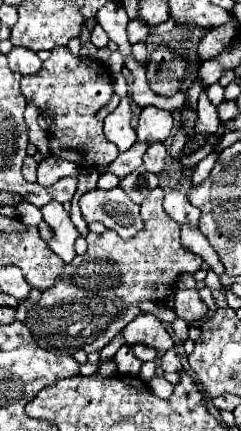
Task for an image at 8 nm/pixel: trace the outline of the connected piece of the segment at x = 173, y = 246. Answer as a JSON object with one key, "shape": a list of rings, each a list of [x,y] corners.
{"shape":[[[154,188],[148,198],[142,202],[142,216],[144,216],[144,228],[132,238],[122,240],[112,230],[106,230],[104,234],[90,232],[86,236],[88,252],[84,256],[76,256],[70,264],[64,268],[64,276],[56,280],[52,288],[48,288],[40,302],[30,308],[28,312],[28,330],[32,332],[34,340],[40,344],[40,348],[50,352],[68,352],[74,354],[76,350],[84,352],[100,352],[126,324],[130,324],[140,314],[140,302],[142,300],[168,300],[170,294],[178,290],[178,278],[182,274],[194,276],[202,266],[204,260],[182,248],[180,244],[180,226],[168,218],[168,214],[162,208],[164,190]]]}

